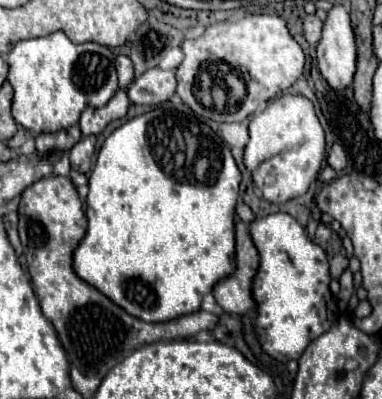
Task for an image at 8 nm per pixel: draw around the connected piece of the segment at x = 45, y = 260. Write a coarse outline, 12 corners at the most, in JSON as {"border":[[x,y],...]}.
{"border":[[55,175],[21,193],[17,229],[41,311],[85,375],[143,343],[211,331],[195,311],[131,317],[73,271],[87,231]]}

